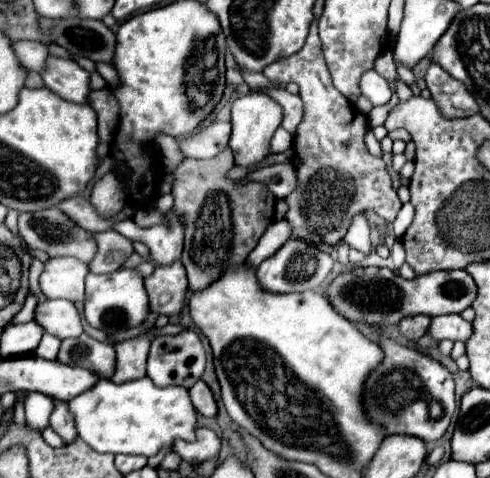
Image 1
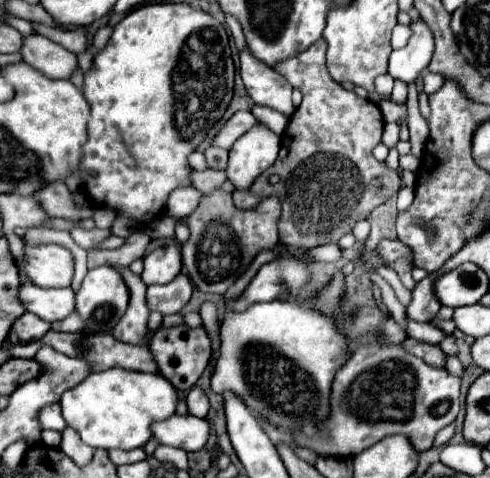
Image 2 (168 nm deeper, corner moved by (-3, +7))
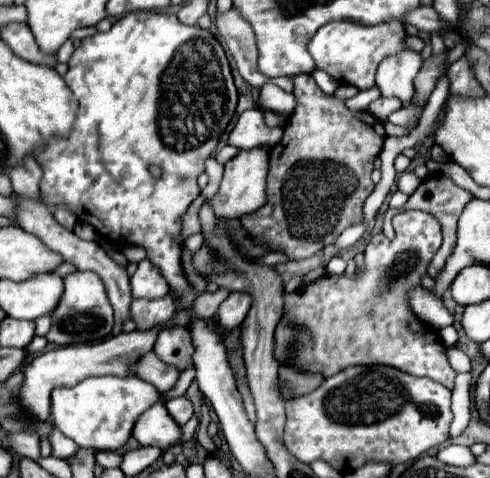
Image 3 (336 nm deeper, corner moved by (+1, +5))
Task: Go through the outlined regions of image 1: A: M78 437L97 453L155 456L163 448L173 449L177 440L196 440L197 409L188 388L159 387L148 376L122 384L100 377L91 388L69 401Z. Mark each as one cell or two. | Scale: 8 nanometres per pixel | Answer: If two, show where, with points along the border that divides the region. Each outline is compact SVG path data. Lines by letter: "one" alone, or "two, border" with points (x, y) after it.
A: one

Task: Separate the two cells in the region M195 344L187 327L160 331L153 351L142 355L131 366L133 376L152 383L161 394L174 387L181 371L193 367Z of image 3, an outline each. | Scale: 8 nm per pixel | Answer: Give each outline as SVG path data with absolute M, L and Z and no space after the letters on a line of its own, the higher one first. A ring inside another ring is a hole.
M175 326L160 331L153 350L161 362L176 367L179 372L194 365L195 344L187 327Z
M154 350L137 359L136 363L131 366L131 371L133 371L133 376L152 383L152 386L156 387L161 394L171 390L171 387L174 387L180 376L180 372L176 370L176 367L161 362Z

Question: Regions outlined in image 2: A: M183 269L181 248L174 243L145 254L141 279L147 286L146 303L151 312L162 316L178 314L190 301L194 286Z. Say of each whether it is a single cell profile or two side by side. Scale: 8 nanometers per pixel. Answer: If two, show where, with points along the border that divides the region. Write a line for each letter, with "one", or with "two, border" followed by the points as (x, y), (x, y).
A: two, border (182, 271), (165, 284), (150, 284), (147, 286)

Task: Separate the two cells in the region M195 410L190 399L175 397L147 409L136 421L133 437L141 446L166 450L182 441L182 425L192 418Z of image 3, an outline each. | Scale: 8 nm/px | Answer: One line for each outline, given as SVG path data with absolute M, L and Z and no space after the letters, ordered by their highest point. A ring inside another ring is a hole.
M185 396L170 399L170 401L165 403L165 407L180 426L186 424L195 412L192 402Z
M164 402L152 405L136 421L133 437L141 446L166 450L182 441L182 426L172 418Z

